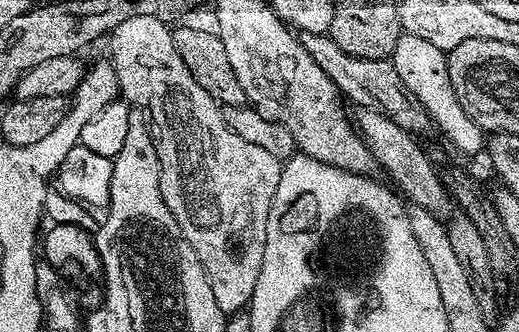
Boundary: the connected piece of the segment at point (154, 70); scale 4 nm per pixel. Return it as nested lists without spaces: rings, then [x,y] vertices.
[[[135,16],[132,20],[120,22],[113,29],[113,33],[108,35],[108,42],[109,54],[113,57],[111,62],[112,73],[115,74],[121,70],[121,76],[115,80],[116,85],[119,86],[122,82],[125,82],[125,86],[119,90],[120,97],[123,99],[125,95],[129,94],[128,98],[124,100],[126,103],[131,98],[137,98],[137,104],[139,102],[141,104],[136,109],[145,114],[149,113],[147,125],[149,135],[153,138],[153,147],[157,157],[159,192],[163,192],[163,200],[167,204],[171,216],[175,216],[175,220],[179,224],[187,244],[191,244],[199,264],[203,264],[203,272],[211,284],[211,292],[215,296],[215,304],[219,304],[219,308],[226,316],[242,313],[252,303],[253,293],[255,292],[255,280],[259,280],[259,268],[263,264],[263,248],[267,240],[267,216],[271,208],[271,200],[275,196],[275,188],[279,188],[279,176],[281,175],[281,167],[283,165],[282,159],[271,156],[271,152],[265,151],[264,148],[258,148],[256,144],[250,144],[248,140],[243,140],[243,136],[235,136],[233,129],[223,120],[221,115],[222,107],[206,90],[199,88],[195,76],[191,76],[191,72],[187,72],[187,64],[183,64],[183,60],[173,43],[173,30],[166,23],[155,20],[155,16]]]

